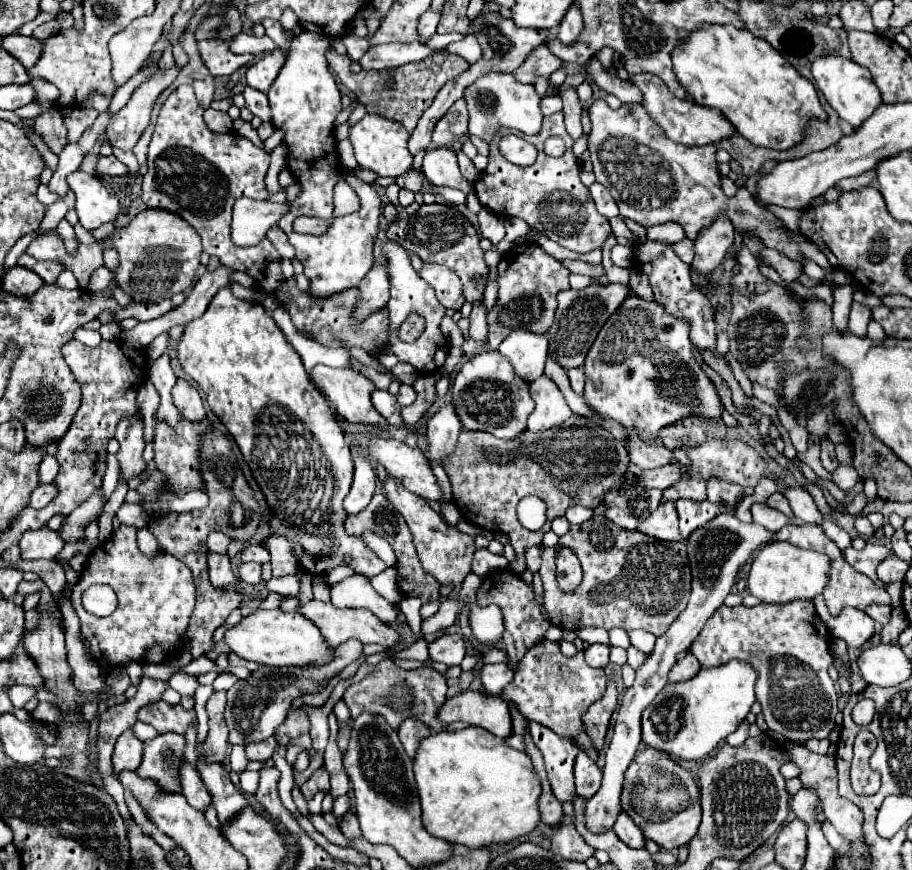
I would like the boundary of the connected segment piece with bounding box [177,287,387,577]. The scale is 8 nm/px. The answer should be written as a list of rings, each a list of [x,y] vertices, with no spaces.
[[[223,287],[211,299],[203,317],[185,325],[177,357],[183,371],[205,389],[211,411],[233,435],[259,489],[263,491],[271,513],[269,535],[285,537],[291,543],[301,571],[321,575],[339,565],[349,565],[355,573],[365,577],[375,577],[385,571],[387,565],[359,537],[349,535],[343,527],[347,519],[343,499],[353,481],[349,443],[341,425],[333,419],[325,397],[311,383],[299,353],[289,345],[271,315],[259,303],[237,299],[229,287]]]

